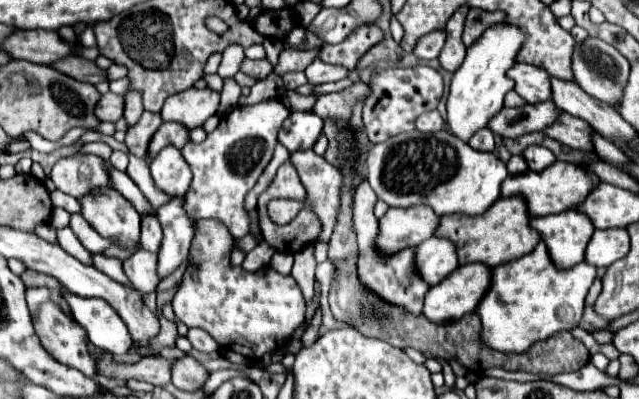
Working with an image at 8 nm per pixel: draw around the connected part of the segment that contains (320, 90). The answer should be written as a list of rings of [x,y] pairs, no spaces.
[[[343,79],[334,83],[326,83],[326,84],[316,86],[312,94],[321,95],[321,94],[327,94],[331,92],[339,92],[351,86],[352,84],[353,82],[351,82],[349,79]]]

